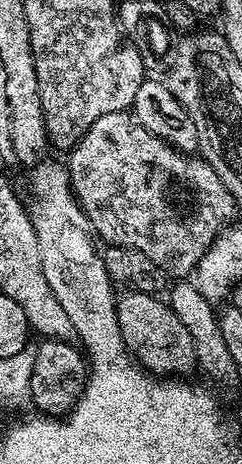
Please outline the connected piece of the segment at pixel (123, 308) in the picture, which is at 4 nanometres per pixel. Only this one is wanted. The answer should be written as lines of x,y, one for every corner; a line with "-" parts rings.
126,290
117,297
114,309
120,326
122,345
131,357
147,372
159,378
182,378
185,372
194,372
196,365
192,337
169,303
157,295

